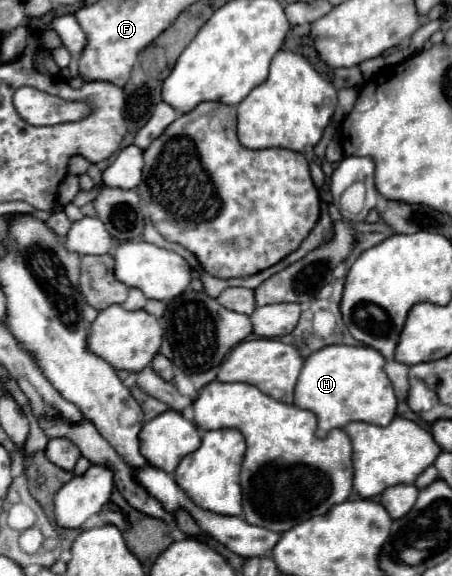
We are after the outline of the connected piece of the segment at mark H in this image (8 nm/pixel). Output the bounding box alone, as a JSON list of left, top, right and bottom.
[295,345,397,437]

